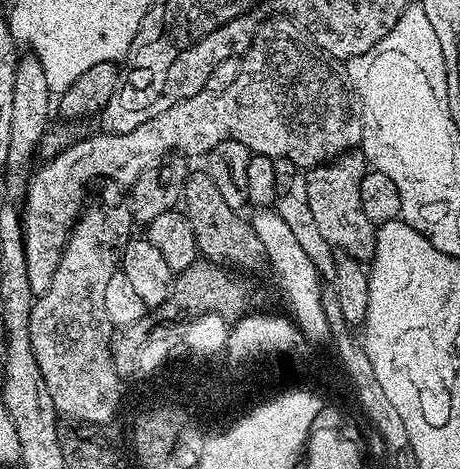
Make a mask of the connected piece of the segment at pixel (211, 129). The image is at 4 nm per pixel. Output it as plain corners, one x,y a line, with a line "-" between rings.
273,17
265,19
256,28
252,46
244,52
240,72
230,89
201,93
178,101
166,109
166,113
158,113
158,117
126,133
99,134
88,135
77,143
69,142
64,150
40,165
44,167
37,166
32,172
28,190
22,199
22,222
26,273
30,273
33,296
38,297
50,289
50,281
54,281
54,269
58,269
64,246
76,226
76,220
85,210
84,194
95,179
109,175
116,183
131,185
138,181
144,170
155,167
173,153
185,157
204,157
210,149
214,149
214,145
227,139
246,145
253,155
268,155
275,160
289,159
297,169
311,169
329,159
337,159
346,151
359,148
364,142
364,117
360,114
356,93
348,81
345,68
325,57
320,47
313,43
311,35
299,23
287,17

